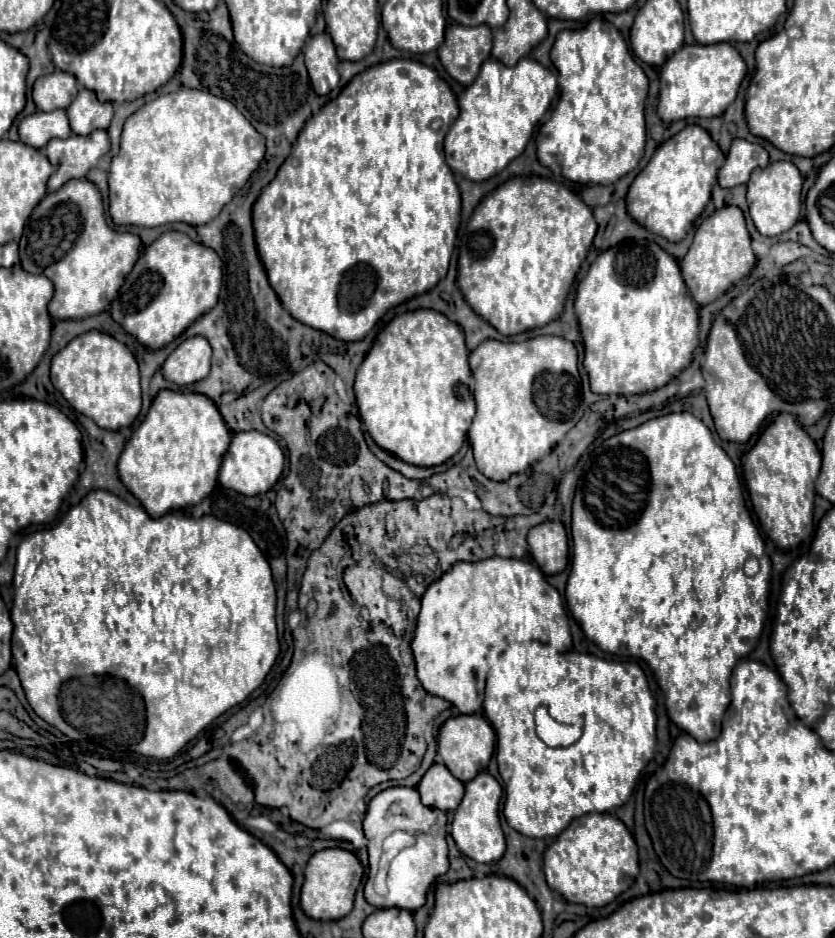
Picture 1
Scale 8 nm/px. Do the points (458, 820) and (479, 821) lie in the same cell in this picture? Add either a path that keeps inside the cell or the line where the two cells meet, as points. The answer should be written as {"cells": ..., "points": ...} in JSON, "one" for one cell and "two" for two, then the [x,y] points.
{"cells":"one","points":[[468,820]]}

